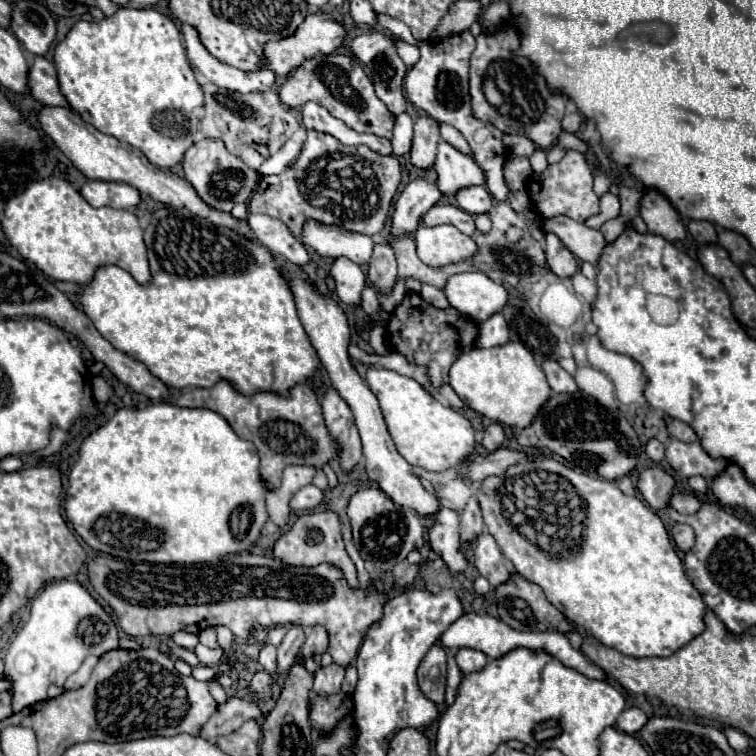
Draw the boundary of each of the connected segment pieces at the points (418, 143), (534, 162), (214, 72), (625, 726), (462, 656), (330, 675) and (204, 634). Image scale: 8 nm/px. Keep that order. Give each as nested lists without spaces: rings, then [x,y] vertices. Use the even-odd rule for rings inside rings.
[[[419,116],[415,122],[415,134],[413,134],[413,146],[411,146],[411,164],[419,170],[427,170],[433,166],[437,144],[439,144],[439,128],[437,122],[429,116]]]
[[[537,148],[537,150],[533,152],[533,156],[529,158],[529,162],[531,162],[531,168],[533,168],[535,174],[543,172],[543,170],[549,166],[549,164],[547,164],[547,152],[541,150],[541,148]]]
[[[183,26],[185,46],[187,46],[187,58],[201,70],[201,74],[227,90],[235,90],[241,94],[249,92],[265,92],[275,84],[275,74],[269,70],[257,70],[257,72],[243,72],[239,68],[221,64],[217,58],[213,58],[205,46],[199,42],[199,36],[195,28]]]
[[[627,708],[617,718],[615,726],[625,734],[637,734],[641,730],[641,726],[645,724],[645,720],[647,720],[647,714],[641,708]]]
[[[461,648],[457,650],[457,664],[461,668],[463,674],[469,674],[469,672],[477,672],[481,670],[485,664],[487,664],[487,656],[479,650],[471,650],[471,648]]]
[[[331,664],[327,668],[321,668],[319,672],[315,672],[315,692],[321,694],[329,694],[329,692],[339,692],[341,690],[341,682],[345,676],[345,668]]]
[[[209,626],[209,628],[201,630],[201,632],[199,632],[199,642],[205,644],[205,646],[209,646],[209,648],[219,648],[219,644],[217,644],[217,634],[215,634],[215,626]]]

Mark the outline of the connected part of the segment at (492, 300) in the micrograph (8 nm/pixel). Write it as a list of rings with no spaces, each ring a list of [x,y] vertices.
[[[465,272],[451,276],[445,284],[445,294],[453,308],[477,324],[503,310],[509,302],[507,290],[483,272]]]

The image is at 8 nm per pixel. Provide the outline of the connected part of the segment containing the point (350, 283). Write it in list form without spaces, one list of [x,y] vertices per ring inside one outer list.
[[[339,256],[331,262],[329,274],[337,284],[339,300],[345,304],[359,304],[361,290],[365,288],[365,280],[367,280],[361,266],[345,256]]]

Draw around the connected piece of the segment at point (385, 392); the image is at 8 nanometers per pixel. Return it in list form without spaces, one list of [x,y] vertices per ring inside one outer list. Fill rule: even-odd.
[[[369,368],[367,384],[379,400],[397,450],[409,464],[429,472],[443,472],[469,460],[475,450],[475,430],[461,412],[441,404],[417,380],[387,368]]]

